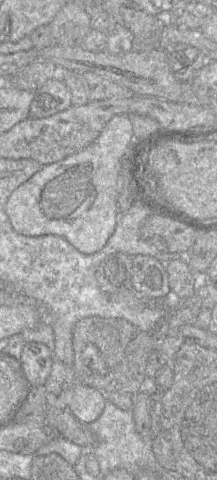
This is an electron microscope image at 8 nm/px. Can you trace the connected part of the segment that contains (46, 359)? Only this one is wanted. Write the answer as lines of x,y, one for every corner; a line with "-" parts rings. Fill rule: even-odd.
27,342
20,358
31,387
45,385
54,362
53,352
43,343

